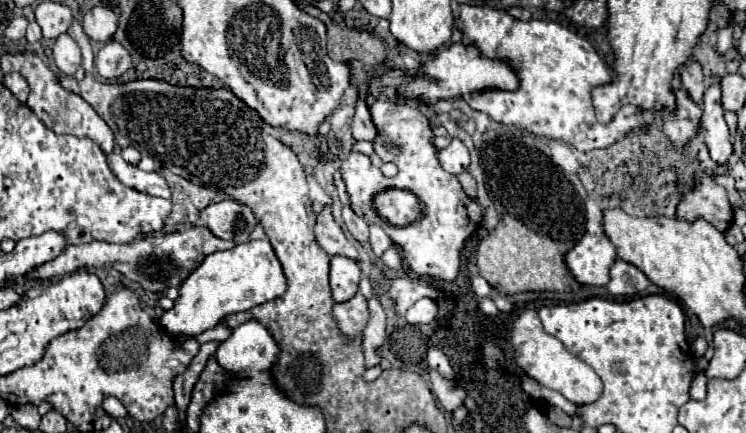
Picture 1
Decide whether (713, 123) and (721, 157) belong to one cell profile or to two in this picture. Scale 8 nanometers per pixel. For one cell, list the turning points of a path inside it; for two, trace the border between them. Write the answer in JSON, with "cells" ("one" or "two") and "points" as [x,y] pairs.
{"cells":"one","points":[[714,140]]}

